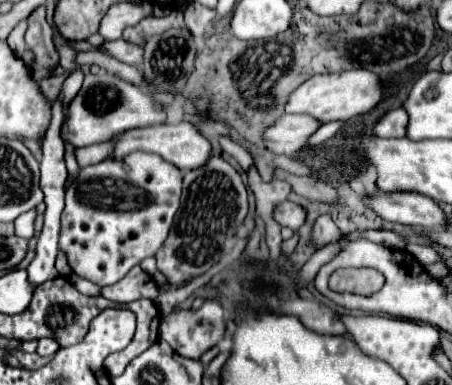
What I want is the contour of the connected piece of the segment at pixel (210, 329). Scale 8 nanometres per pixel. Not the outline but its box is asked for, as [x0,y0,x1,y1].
[160,300,226,358]

